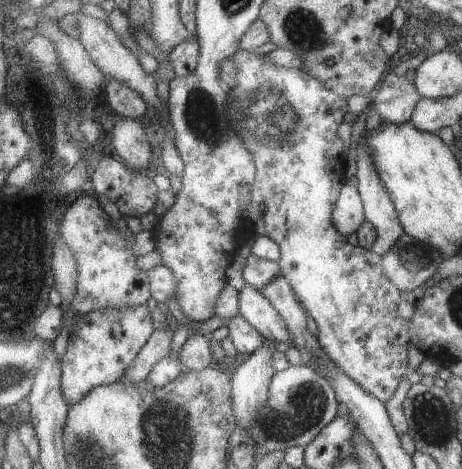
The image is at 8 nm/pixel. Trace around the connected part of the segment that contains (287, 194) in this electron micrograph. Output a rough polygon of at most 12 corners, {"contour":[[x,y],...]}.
{"contour":[[237,49],[248,219],[332,363],[386,403],[408,321],[332,225],[344,97]]}

